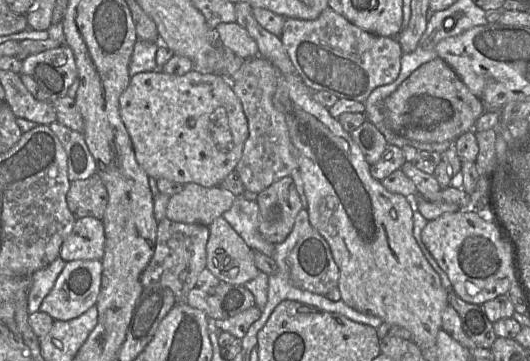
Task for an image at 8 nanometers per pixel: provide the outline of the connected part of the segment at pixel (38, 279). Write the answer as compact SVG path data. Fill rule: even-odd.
M60 257L56 258L47 267L36 271L31 276L31 286L28 291L28 313L39 311L43 299L50 292L66 262Z

